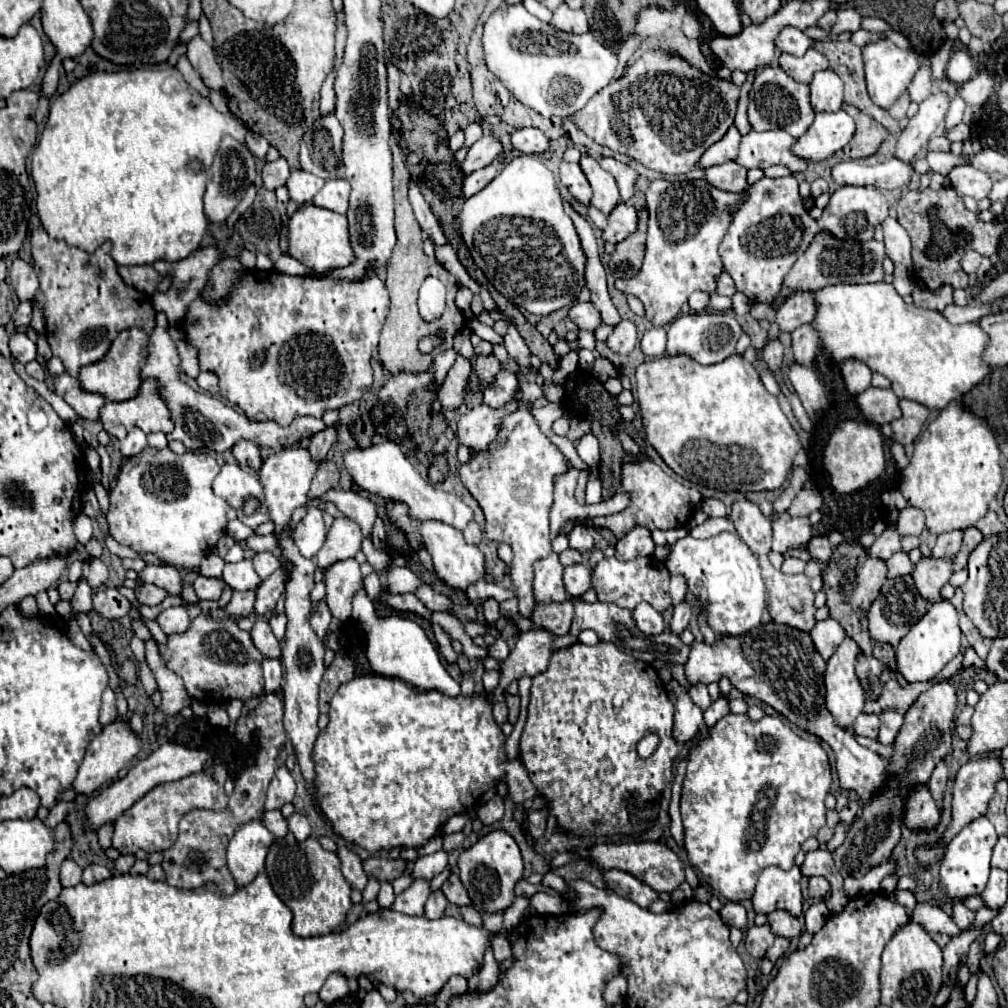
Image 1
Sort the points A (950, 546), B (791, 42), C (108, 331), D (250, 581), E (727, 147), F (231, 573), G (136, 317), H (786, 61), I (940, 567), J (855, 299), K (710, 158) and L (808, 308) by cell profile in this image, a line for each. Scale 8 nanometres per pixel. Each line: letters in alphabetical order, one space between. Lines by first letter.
A
B
C G
D F
E K
H
I
J
L

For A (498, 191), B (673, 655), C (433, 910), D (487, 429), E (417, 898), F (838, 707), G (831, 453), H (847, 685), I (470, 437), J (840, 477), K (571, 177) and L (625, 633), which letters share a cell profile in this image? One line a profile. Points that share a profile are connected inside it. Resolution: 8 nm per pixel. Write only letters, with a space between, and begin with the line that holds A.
A
B L
C
D I
E
F H
G J
K

